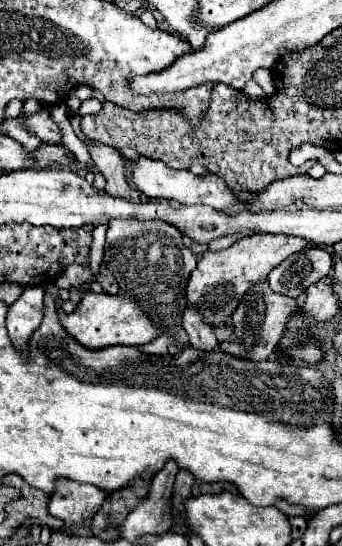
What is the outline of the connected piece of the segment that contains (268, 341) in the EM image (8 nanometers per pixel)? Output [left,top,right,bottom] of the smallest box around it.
[219,280,299,362]

